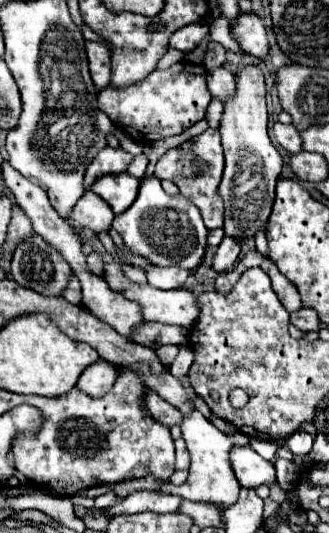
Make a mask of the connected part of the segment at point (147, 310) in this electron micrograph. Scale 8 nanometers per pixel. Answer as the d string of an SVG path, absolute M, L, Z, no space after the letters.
M94 240L94 250L102 250L102 254L106 254L106 282L110 282L110 288L114 290L122 290L126 294L126 298L136 300L142 306L142 314L146 318L146 322L161 322L164 324L171 324L176 326L192 326L194 318L198 318L198 306L196 306L196 296L186 290L186 288L176 288L176 290L160 290L154 288L150 284L134 284L130 282L120 266L114 262L114 258L104 250L104 246L100 244L100 240Z

